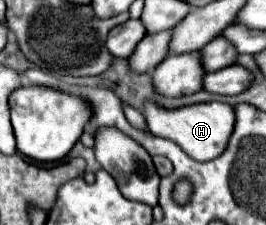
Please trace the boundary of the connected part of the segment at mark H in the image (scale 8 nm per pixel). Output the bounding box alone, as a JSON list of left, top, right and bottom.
[143,100,235,162]

